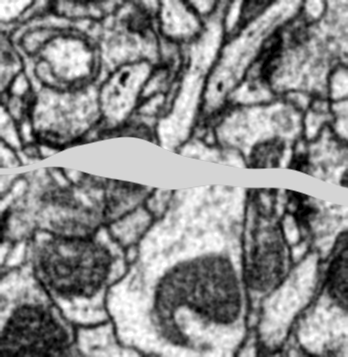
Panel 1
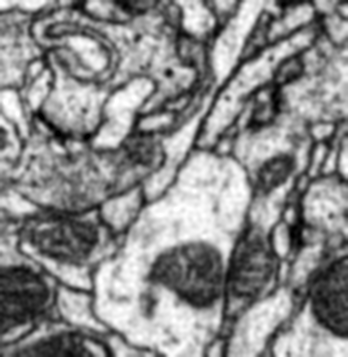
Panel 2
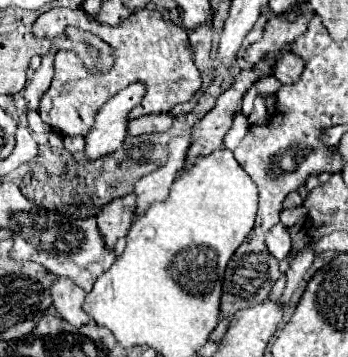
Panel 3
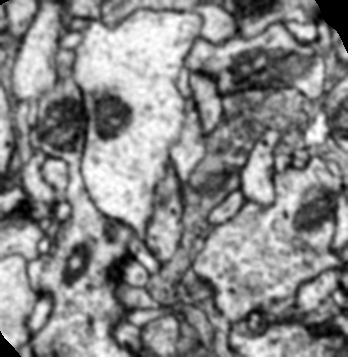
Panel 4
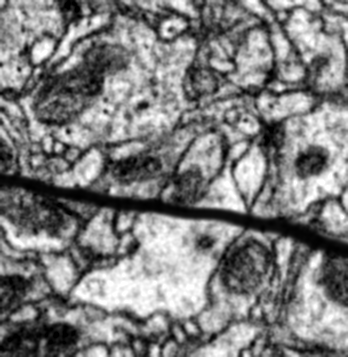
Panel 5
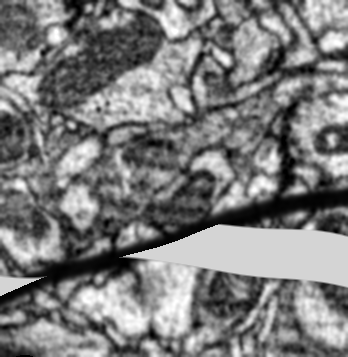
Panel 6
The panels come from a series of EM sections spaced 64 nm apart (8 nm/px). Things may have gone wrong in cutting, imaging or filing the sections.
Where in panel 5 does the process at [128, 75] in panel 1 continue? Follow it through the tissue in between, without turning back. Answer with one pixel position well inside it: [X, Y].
[91, 164]

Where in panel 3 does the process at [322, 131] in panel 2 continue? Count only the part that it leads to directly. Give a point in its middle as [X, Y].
[334, 136]

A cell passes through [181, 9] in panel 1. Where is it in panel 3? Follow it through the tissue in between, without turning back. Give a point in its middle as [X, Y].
[190, 0]

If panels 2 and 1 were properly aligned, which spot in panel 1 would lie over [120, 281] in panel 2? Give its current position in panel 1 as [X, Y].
[135, 304]

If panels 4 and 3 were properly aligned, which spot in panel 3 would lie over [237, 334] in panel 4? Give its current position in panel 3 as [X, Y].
[195, 12]

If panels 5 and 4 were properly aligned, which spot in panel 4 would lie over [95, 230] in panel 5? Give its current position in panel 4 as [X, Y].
[212, 79]

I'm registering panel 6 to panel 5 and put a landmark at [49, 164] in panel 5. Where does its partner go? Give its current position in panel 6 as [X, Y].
[58, 144]

